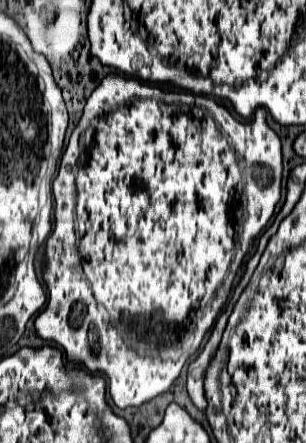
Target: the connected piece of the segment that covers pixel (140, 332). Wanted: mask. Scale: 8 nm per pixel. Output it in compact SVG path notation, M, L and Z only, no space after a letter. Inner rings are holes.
M109 73L87 99L83 117L61 155L59 173L53 181L53 197L55 197L53 231L45 241L45 259L43 259L43 281L47 285L49 297L45 309L35 319L35 333L43 341L55 341L65 351L69 363L81 365L91 373L105 375L111 385L107 387L107 393L111 395L113 403L119 409L139 407L171 389L175 379L181 375L181 369L187 363L187 359L200 348L206 333L211 326L213 327L233 289L237 269L240 269L244 258L250 252L255 238L267 227L269 219L275 213L275 205L281 199L281 183L283 183L281 139L269 127L267 111L257 109L251 121L241 121L225 105L217 103L213 97L191 93L191 101L189 97L188 99L185 97L185 93L187 91L181 91L177 95L171 93L167 95L167 91L163 91L161 87L153 87L135 77ZM241 213L247 215L241 221L243 231L239 233L235 247L235 233L237 233L235 223L239 221Z

